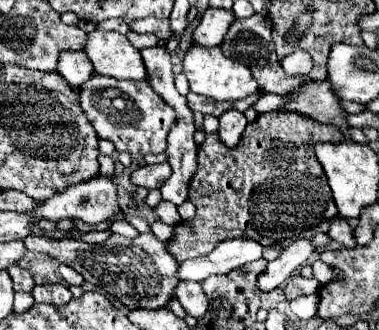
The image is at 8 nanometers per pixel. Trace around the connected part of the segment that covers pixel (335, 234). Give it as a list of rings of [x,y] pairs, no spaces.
[[[335,219],[329,227],[329,237],[333,241],[343,243],[345,247],[355,247],[355,239],[353,239],[353,229],[349,227],[349,223],[345,219]]]

